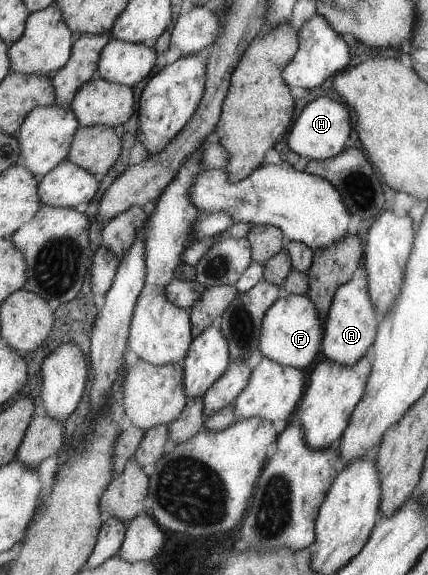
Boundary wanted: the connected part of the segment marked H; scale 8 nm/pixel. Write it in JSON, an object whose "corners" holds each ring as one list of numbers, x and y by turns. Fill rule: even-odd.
{"corners":[[322,97,305,106,289,131,287,143,292,151,302,157,316,161,327,160,340,155,350,146,348,139,352,137,354,130,356,131,351,109,345,103]]}

